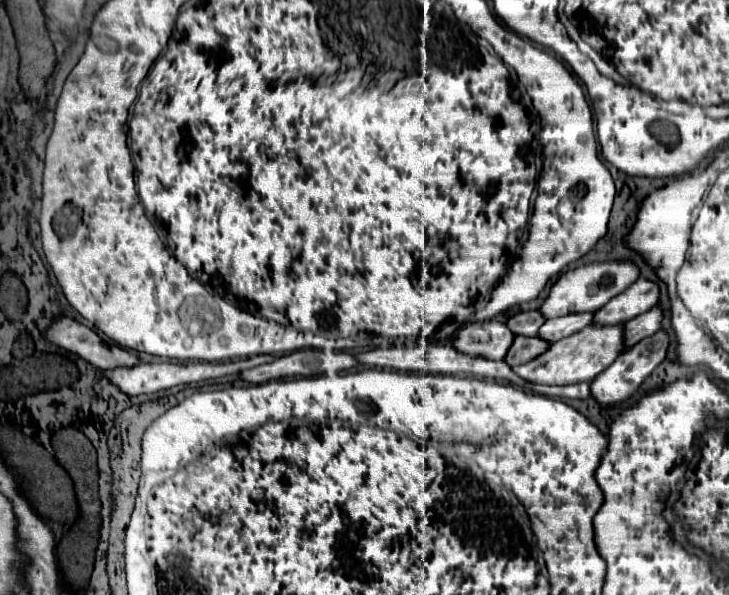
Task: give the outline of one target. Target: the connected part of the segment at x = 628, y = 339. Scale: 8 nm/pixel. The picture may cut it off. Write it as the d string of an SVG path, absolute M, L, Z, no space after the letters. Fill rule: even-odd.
M654 307L648 313L642 313L632 321L628 321L624 325L624 351L640 343L644 337L650 337L652 333L656 333L660 329L660 321L662 321L660 307Z

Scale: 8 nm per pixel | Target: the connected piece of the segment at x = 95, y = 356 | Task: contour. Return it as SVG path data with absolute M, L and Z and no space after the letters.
M56 317L46 333L48 341L76 353L84 361L92 363L98 369L114 369L114 367L132 367L140 363L128 351L106 345L92 329L80 325L70 317Z

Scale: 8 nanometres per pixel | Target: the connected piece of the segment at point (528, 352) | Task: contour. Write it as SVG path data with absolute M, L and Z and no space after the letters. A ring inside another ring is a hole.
M518 335L518 337L514 337L512 349L508 349L504 361L508 361L510 367L516 367L516 365L528 363L534 357L542 355L546 349L548 349L548 343L542 341L540 337L522 337L522 335Z

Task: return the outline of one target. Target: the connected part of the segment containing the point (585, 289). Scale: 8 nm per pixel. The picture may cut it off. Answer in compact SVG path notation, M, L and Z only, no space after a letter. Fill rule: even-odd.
M606 261L606 263L590 263L570 269L560 275L560 279L550 289L550 295L540 307L544 319L564 317L570 313L596 313L602 309L612 297L620 295L626 287L630 287L638 279L638 267L630 261Z

